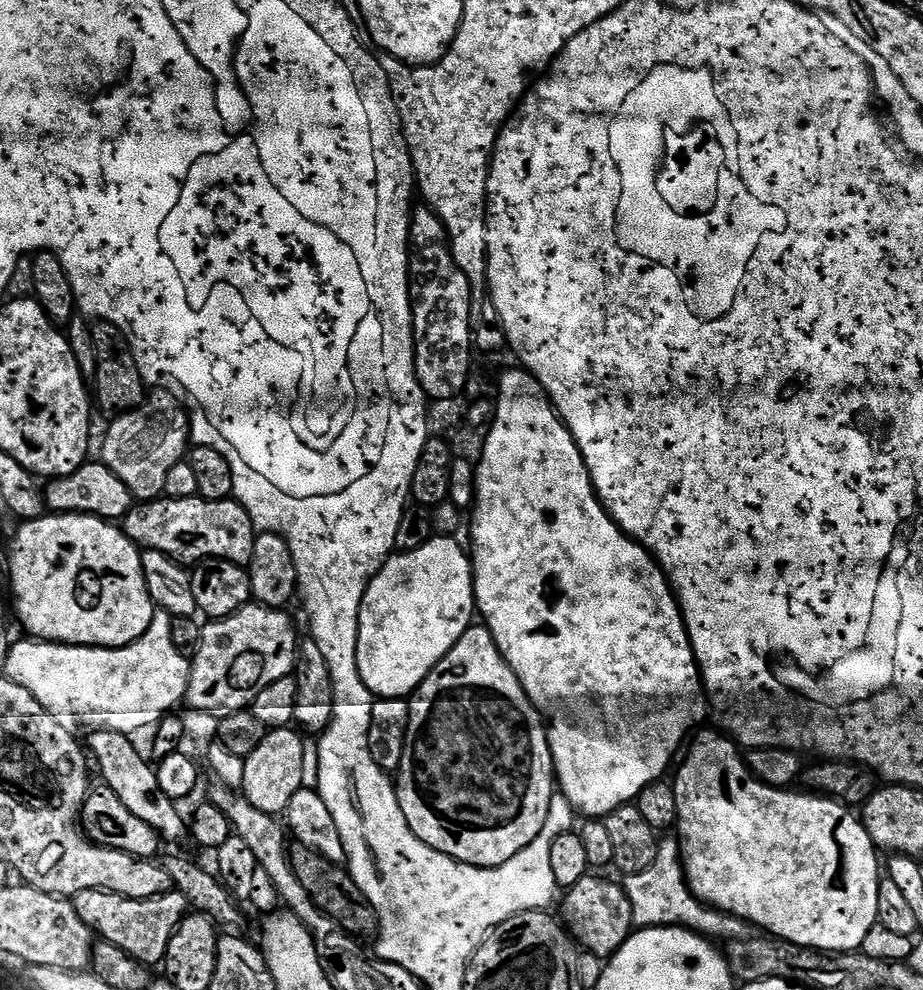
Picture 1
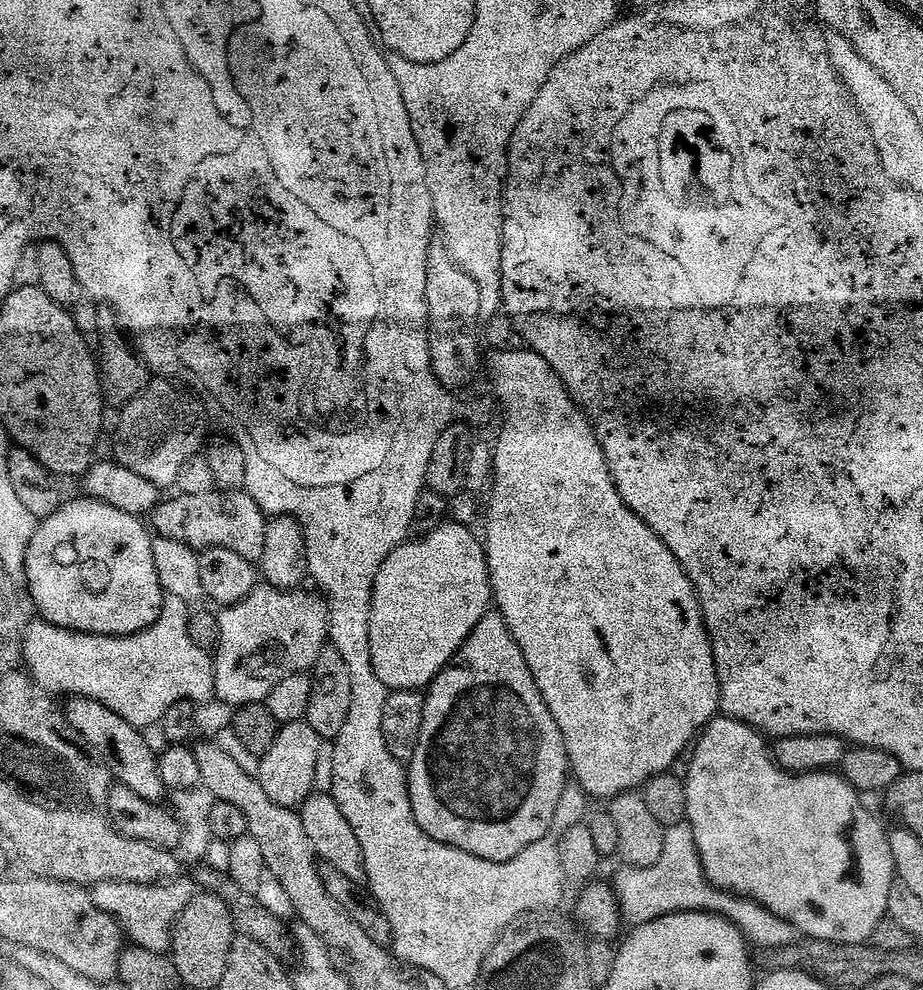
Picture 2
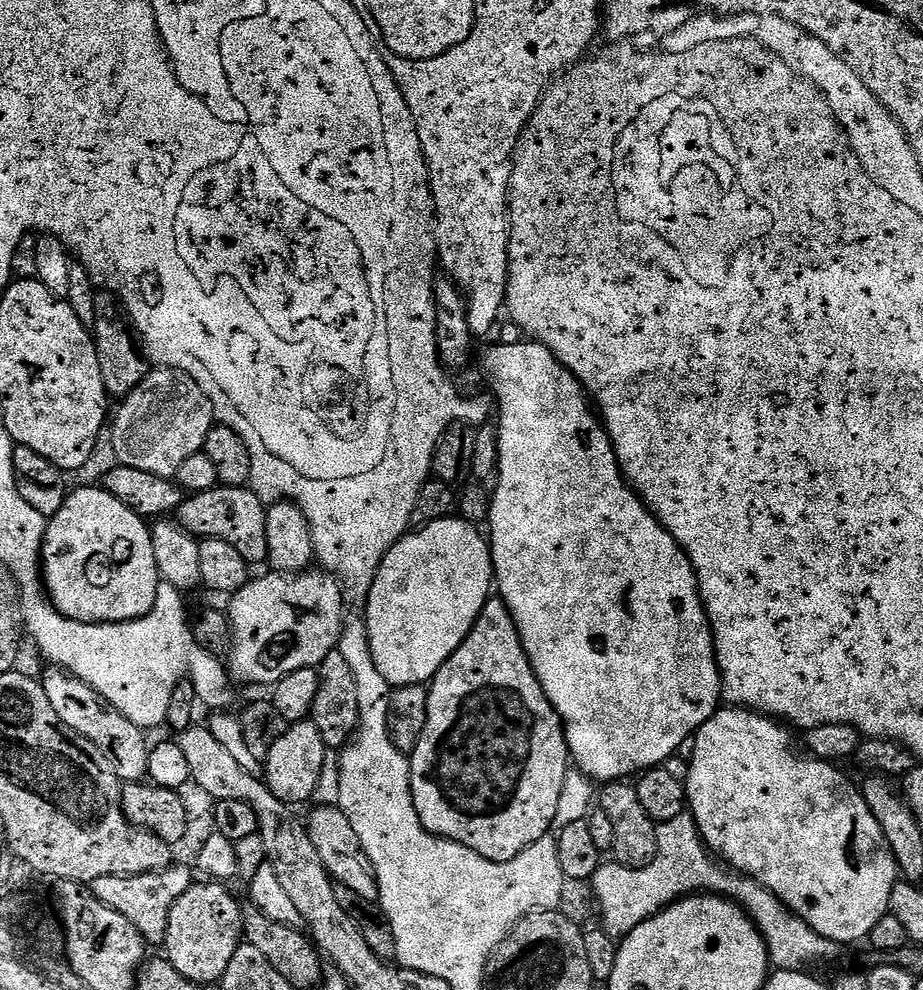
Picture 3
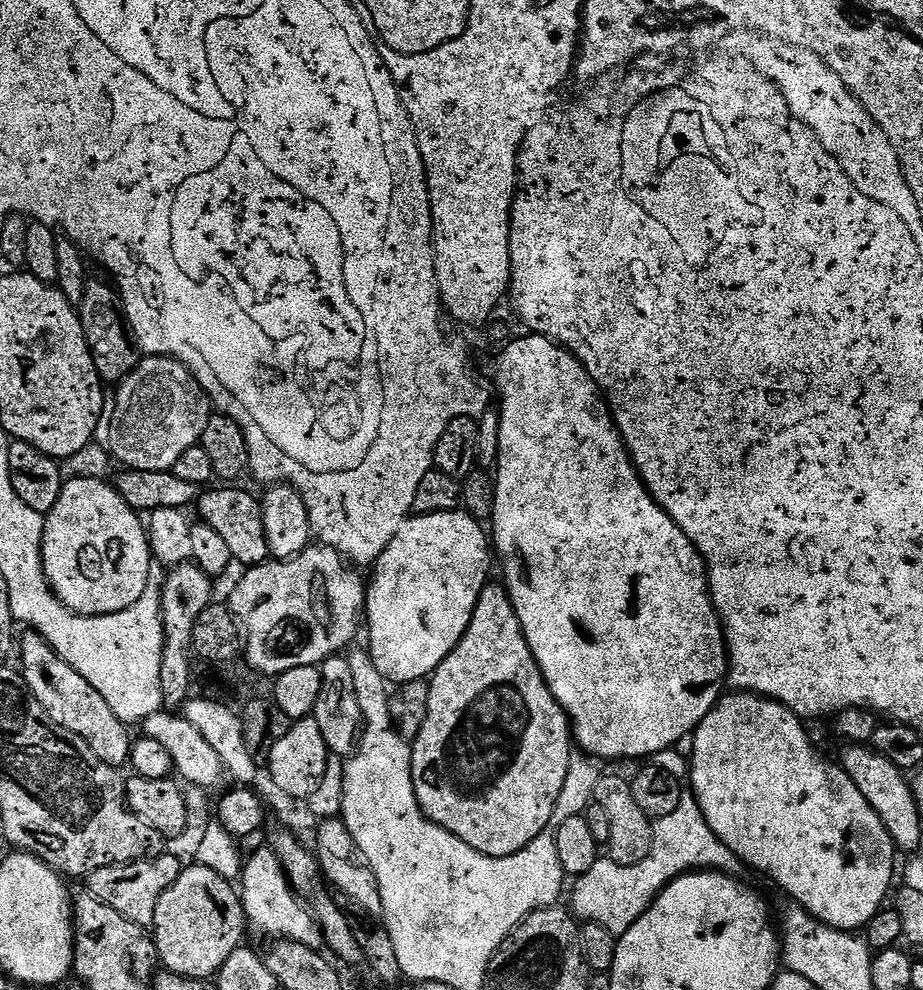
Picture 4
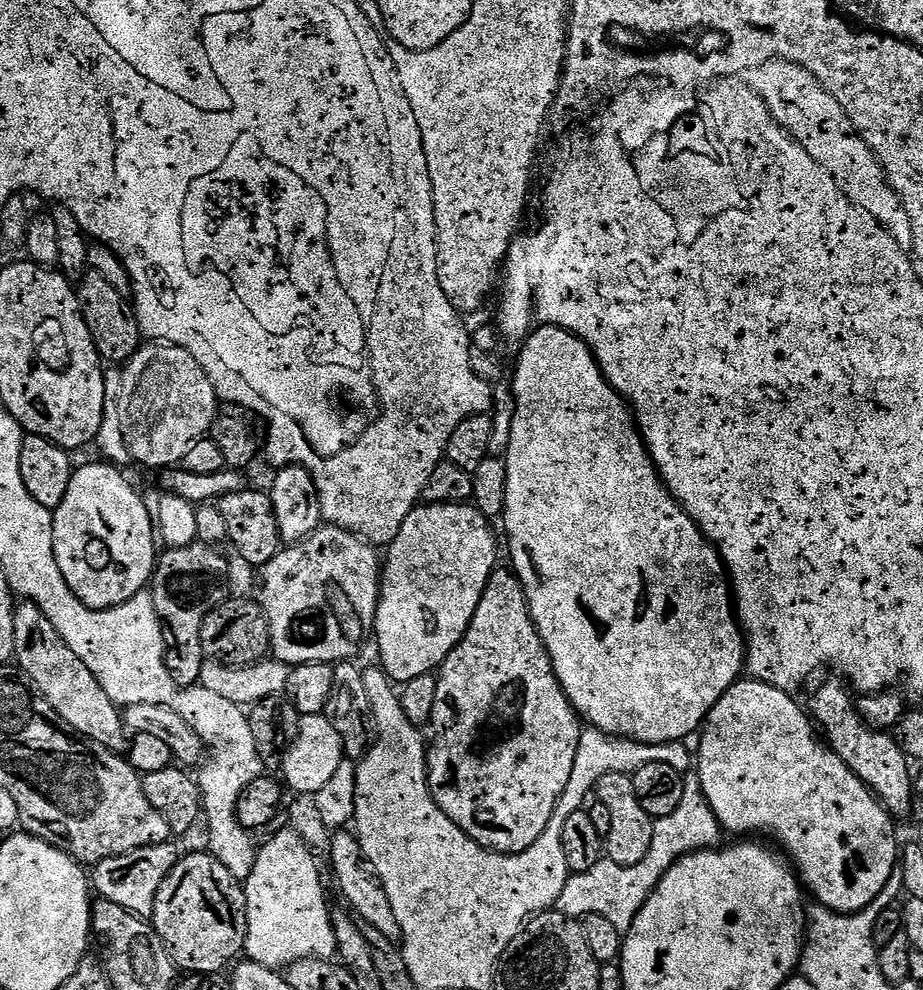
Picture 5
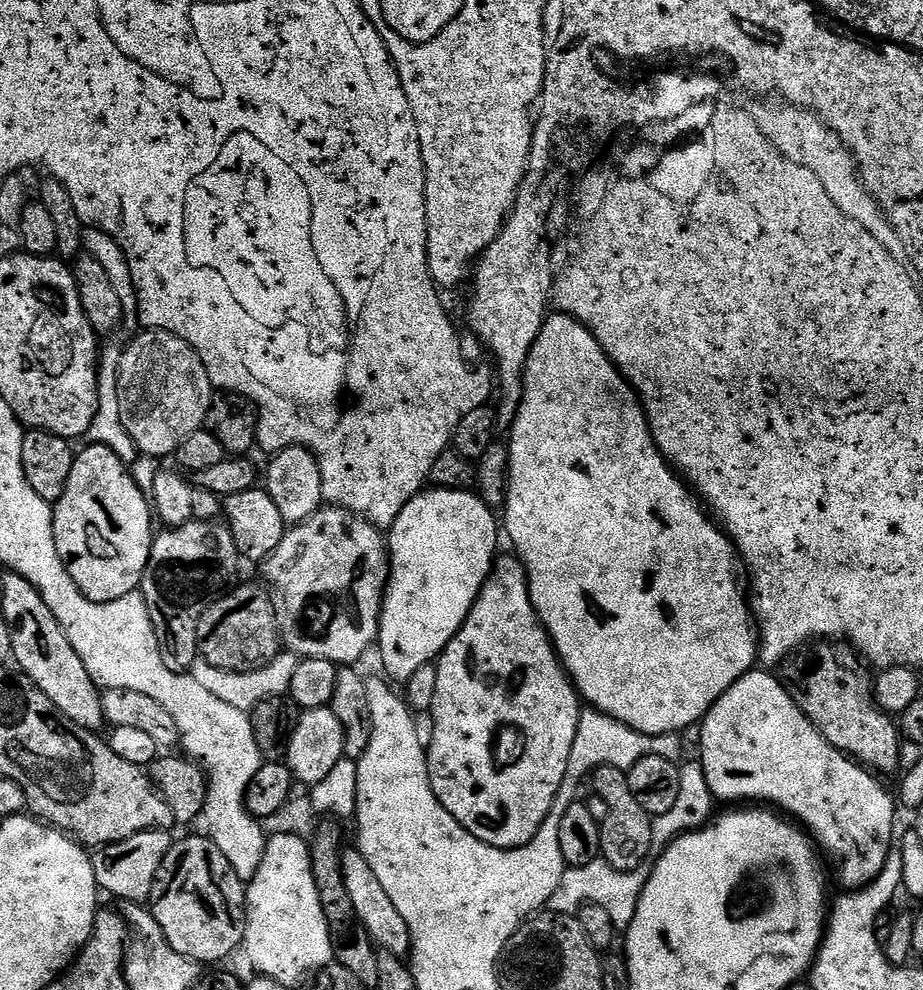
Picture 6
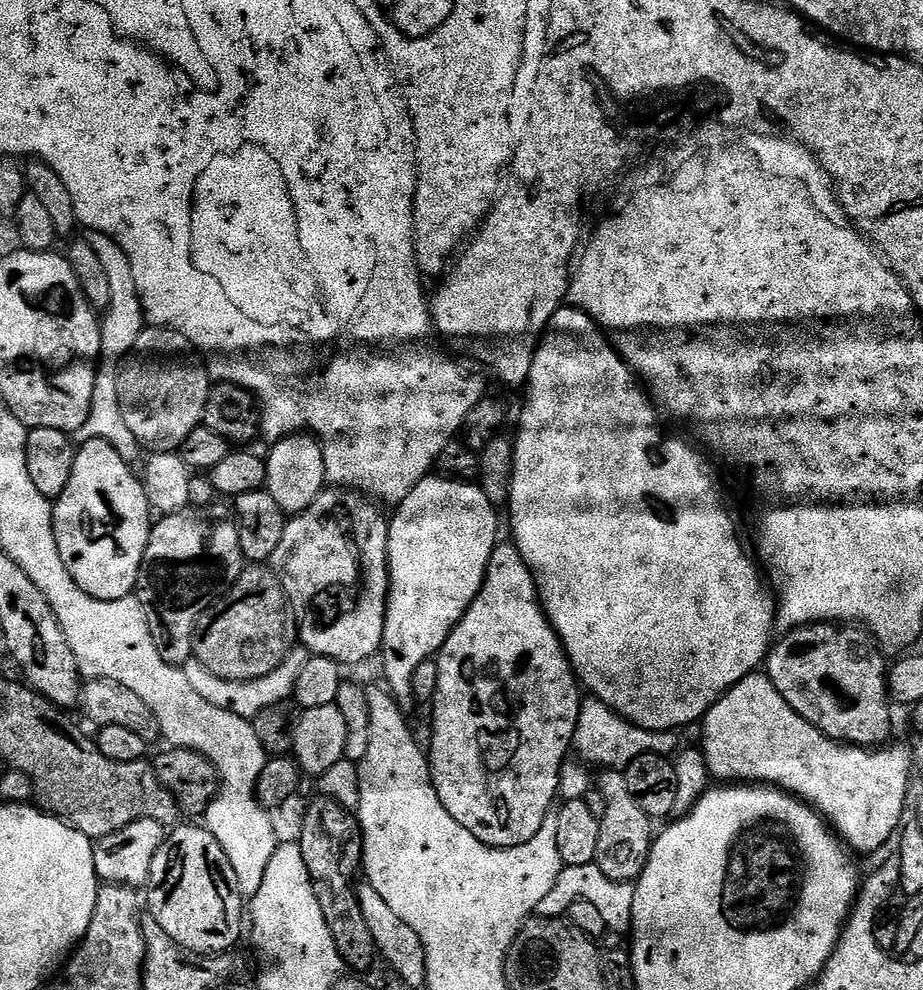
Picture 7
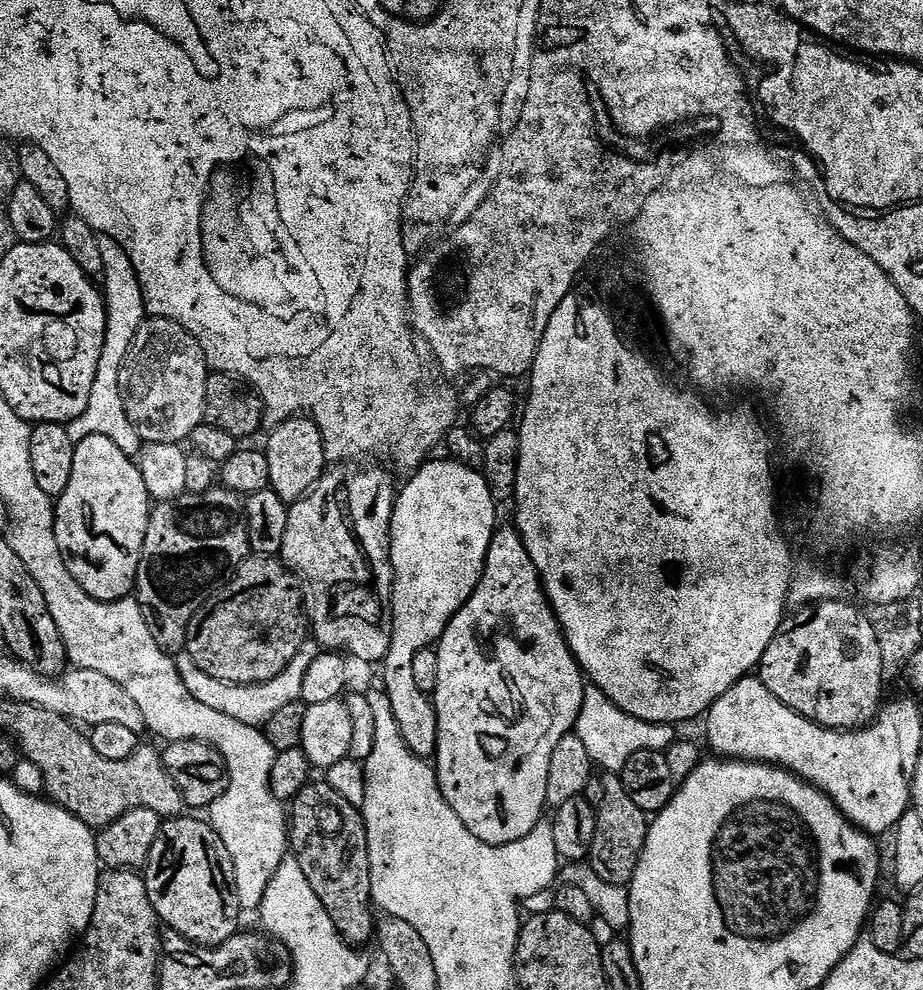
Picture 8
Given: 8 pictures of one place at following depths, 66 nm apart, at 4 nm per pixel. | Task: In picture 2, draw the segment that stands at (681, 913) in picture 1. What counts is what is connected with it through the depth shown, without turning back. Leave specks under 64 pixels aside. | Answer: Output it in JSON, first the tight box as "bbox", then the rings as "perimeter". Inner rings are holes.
{"bbox":[614,822,770,946],"perimeter":[[[686,822],[664,829],[662,856],[654,866],[649,869],[621,867],[619,871],[614,889],[621,918],[629,929],[641,928],[643,924],[679,912],[709,912],[735,926],[749,945],[756,946],[768,936],[770,917],[766,909],[743,896],[721,892],[704,877],[692,827]]]}

